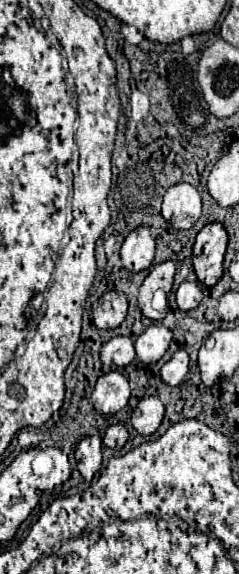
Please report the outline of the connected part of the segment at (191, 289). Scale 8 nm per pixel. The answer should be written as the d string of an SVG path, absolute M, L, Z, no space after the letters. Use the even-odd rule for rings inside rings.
M183 281L177 289L177 307L181 311L191 311L195 309L201 301L203 301L203 289L199 283L193 283L193 281Z

